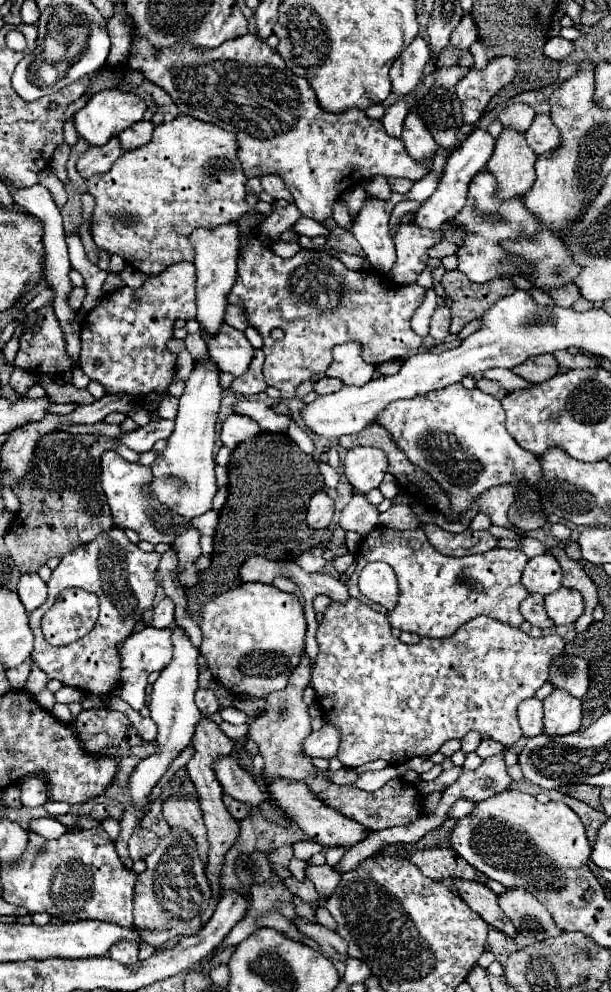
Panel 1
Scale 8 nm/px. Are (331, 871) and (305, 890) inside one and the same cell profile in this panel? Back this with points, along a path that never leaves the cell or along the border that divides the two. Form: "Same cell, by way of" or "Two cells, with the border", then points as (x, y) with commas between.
Two cells, with the border (306, 877), (315, 885), (315, 888), (319, 891), (319, 900), (317, 900), (317, 902), (309, 902), (306, 904)

